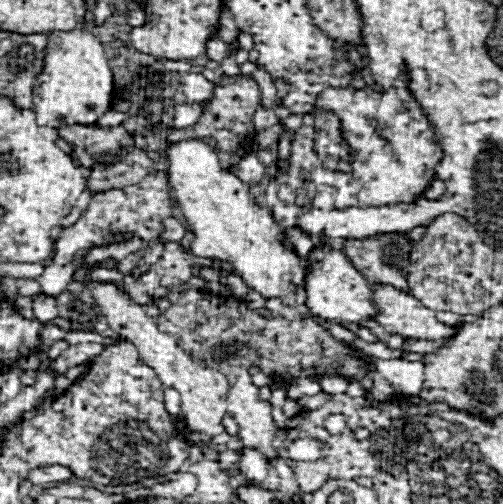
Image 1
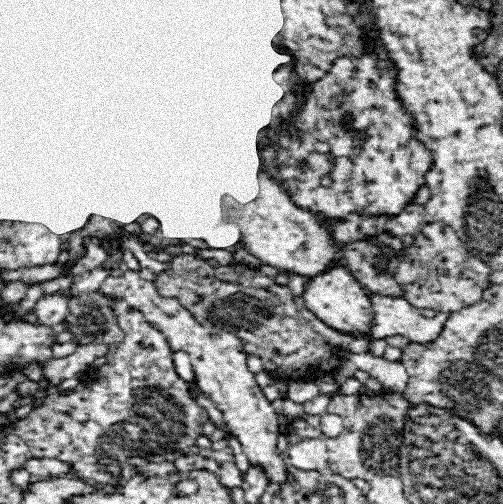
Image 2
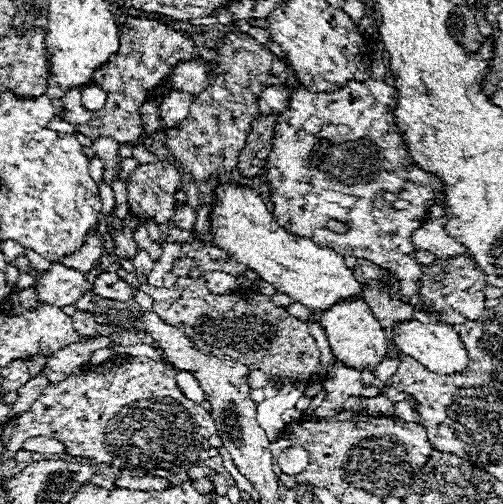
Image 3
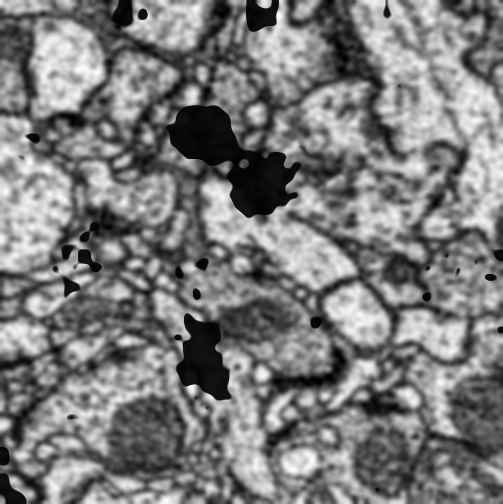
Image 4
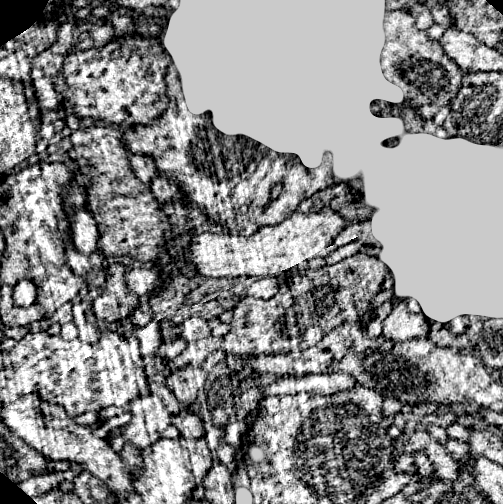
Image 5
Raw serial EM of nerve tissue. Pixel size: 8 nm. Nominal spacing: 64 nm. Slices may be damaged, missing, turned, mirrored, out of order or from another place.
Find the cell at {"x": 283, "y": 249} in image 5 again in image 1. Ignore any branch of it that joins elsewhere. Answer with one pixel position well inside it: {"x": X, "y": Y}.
{"x": 228, "y": 225}

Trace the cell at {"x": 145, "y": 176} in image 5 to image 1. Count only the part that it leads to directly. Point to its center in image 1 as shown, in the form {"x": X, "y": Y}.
{"x": 263, "y": 119}

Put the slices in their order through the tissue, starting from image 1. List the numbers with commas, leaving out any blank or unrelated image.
1, 2, 4, 3, 5

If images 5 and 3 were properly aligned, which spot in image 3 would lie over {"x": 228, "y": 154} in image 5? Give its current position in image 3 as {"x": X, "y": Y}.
{"x": 332, "y": 162}

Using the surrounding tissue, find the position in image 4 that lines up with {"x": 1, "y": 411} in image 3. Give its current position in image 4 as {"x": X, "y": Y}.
{"x": 16, "y": 406}

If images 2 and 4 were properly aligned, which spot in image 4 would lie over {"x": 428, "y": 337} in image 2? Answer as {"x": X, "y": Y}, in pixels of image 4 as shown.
{"x": 446, "y": 346}

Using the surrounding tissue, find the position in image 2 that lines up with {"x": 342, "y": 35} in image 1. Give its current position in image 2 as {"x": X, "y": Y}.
{"x": 354, "y": 4}

